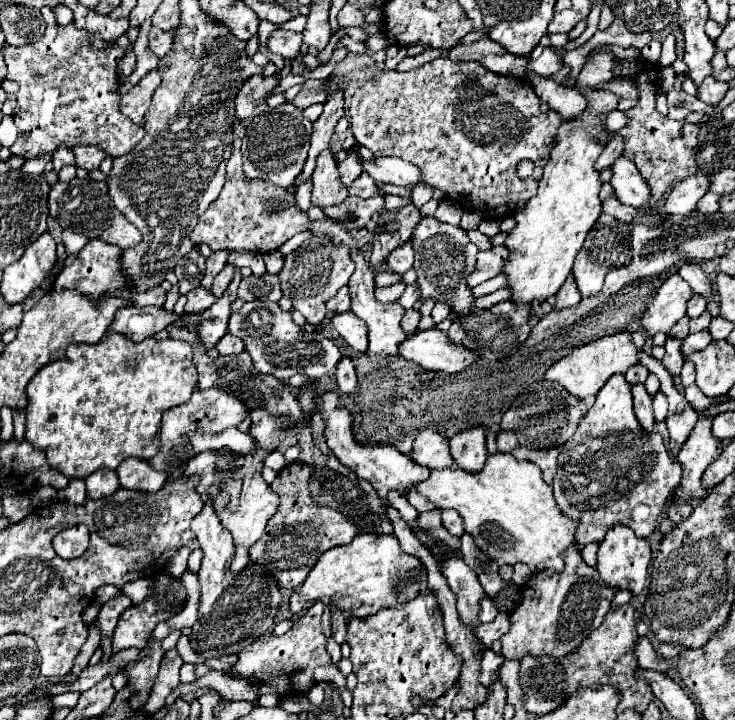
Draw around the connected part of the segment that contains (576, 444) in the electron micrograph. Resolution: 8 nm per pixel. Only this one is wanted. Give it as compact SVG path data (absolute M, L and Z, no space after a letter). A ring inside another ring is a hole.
M614 375L600 389L596 403L578 423L578 431L574 433L574 437L562 447L552 487L556 503L560 509L564 509L564 515L580 521L576 531L578 543L588 545L588 543L602 543L606 531L618 523L630 527L638 537L648 539L656 531L656 519L662 507L668 503L670 493L678 487L680 475L682 467L676 459L668 455L662 437L658 433L646 433L640 427L640 423L636 423L632 411L632 393L628 389L628 383L622 375Z

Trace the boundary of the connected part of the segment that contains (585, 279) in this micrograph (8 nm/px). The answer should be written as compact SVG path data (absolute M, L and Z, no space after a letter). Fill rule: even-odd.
M602 213L598 217L598 221L594 223L594 227L590 229L590 233L586 237L584 247L578 251L576 263L574 263L574 269L572 269L576 285L580 289L580 295L594 295L594 293L598 293L602 289L606 273L616 269L616 267L624 267L630 261L630 249L632 249L630 229L632 227L628 223L620 223L608 213Z

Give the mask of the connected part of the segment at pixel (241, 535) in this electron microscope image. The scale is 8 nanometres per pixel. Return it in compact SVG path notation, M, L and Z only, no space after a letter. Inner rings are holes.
M240 503L238 511L218 511L222 525L234 537L234 561L230 565L232 573L240 573L250 561L248 549L254 545L268 523L268 519L276 513L278 503Z

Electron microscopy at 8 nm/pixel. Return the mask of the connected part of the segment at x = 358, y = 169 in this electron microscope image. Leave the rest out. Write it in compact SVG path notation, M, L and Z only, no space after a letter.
M348 153L348 157L338 163L338 171L340 171L340 179L346 183L346 187L352 185L352 181L362 173L362 159L358 153Z

